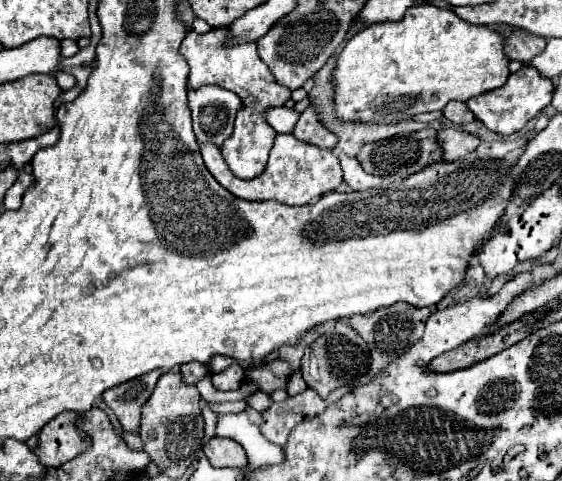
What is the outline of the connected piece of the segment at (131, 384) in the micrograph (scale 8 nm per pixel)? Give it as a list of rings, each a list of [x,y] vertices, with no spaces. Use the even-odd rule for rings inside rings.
[[[152,370],[144,376],[128,380],[124,384],[104,392],[104,402],[108,404],[108,408],[112,408],[116,412],[116,416],[126,432],[138,432],[140,410],[142,410],[144,402],[150,398],[161,375],[161,370]]]

